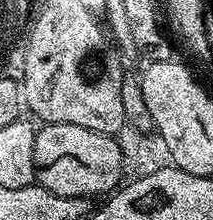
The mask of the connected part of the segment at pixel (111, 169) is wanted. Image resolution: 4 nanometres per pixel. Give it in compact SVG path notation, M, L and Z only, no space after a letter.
M43 123L35 132L33 165L35 166L35 183L57 197L90 200L91 195L104 194L103 196L106 196L108 193L114 192L125 179L118 138L113 135L102 135L93 129L81 129L81 125Z

